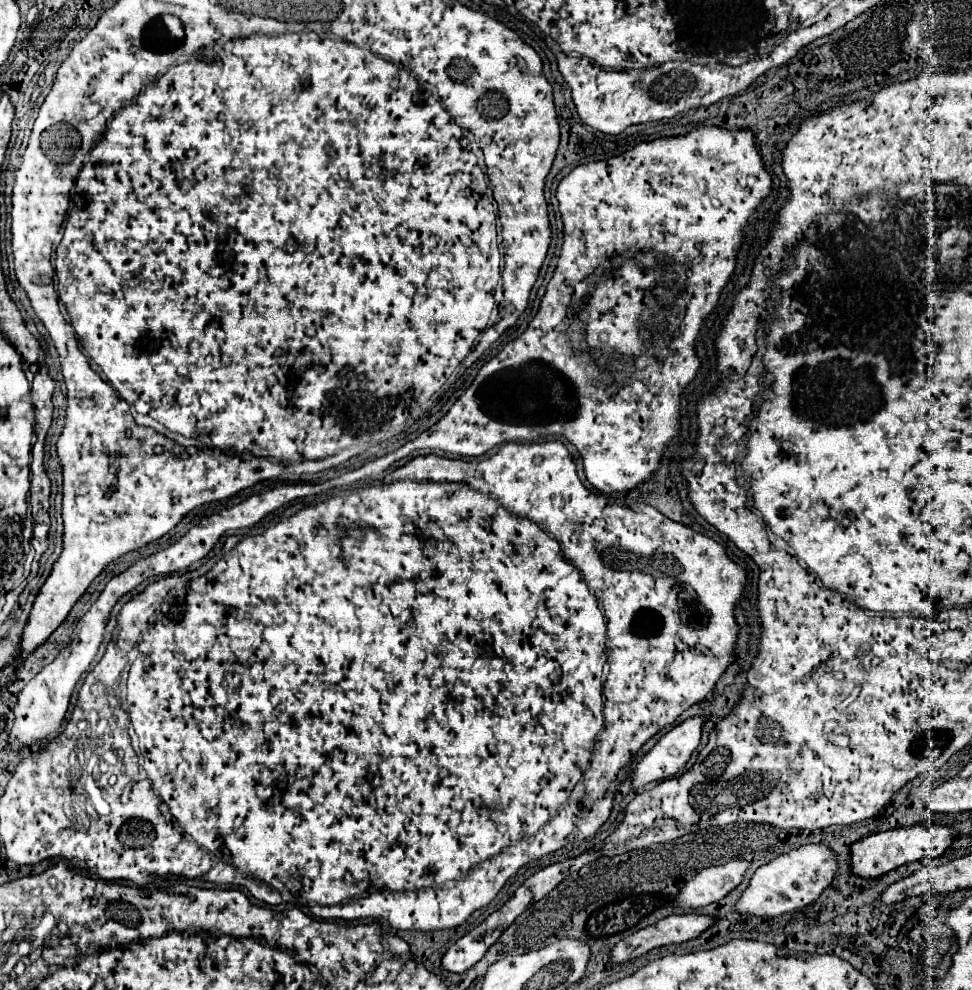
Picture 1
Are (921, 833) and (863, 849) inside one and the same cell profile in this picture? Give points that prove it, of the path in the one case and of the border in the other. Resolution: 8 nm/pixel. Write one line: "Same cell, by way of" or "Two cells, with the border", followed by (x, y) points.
Same cell, by way of (903, 844), (864, 847)

